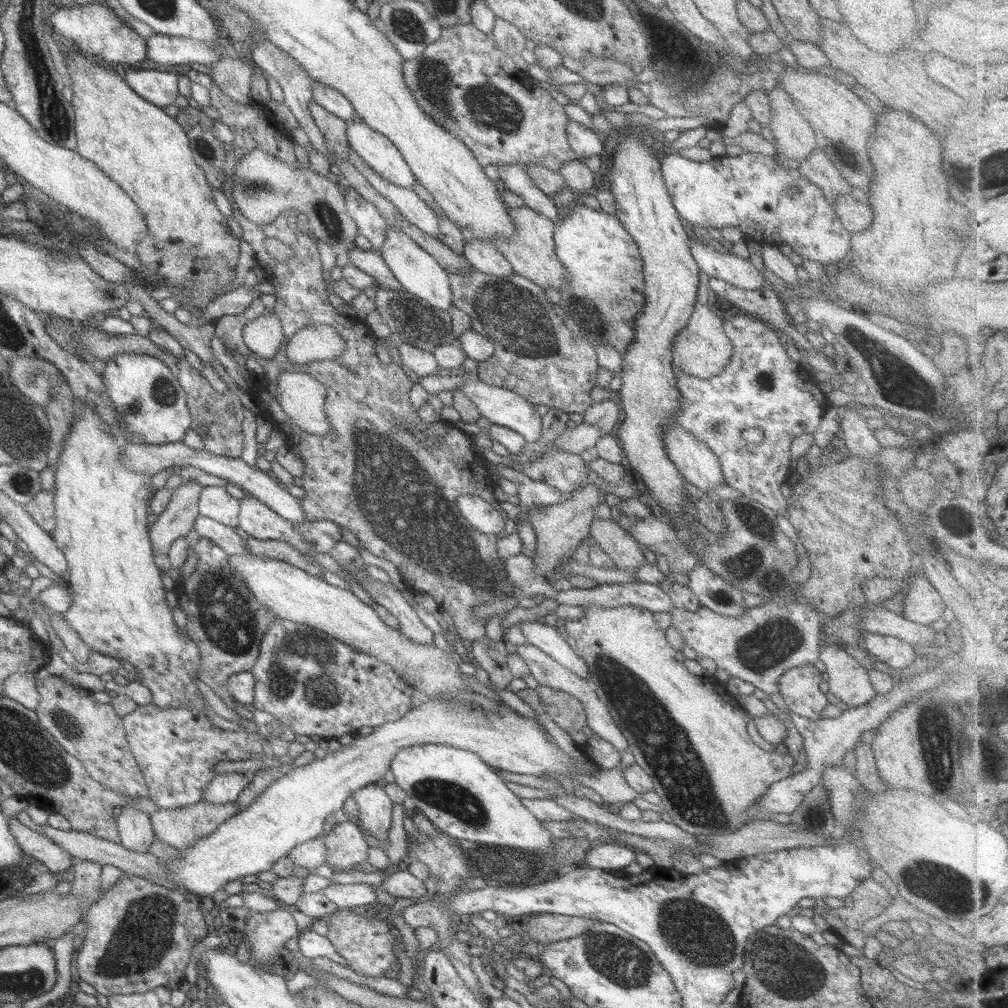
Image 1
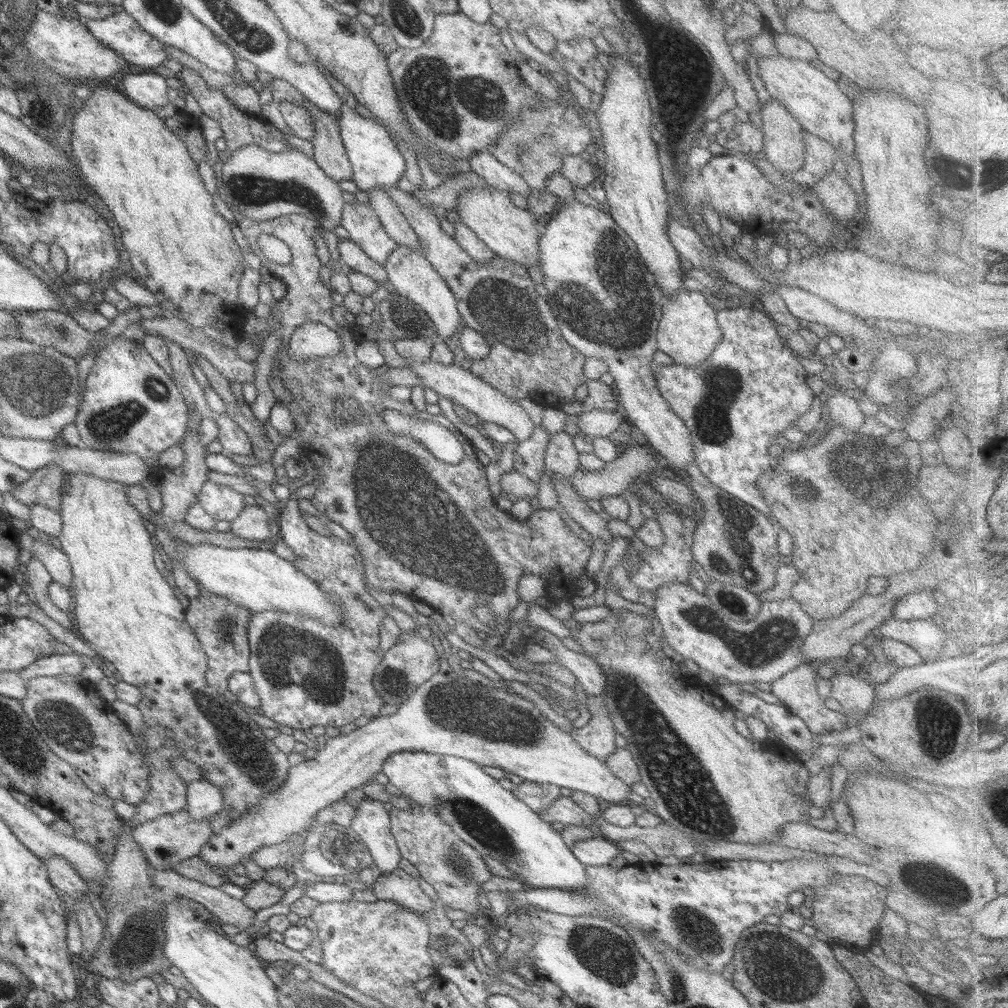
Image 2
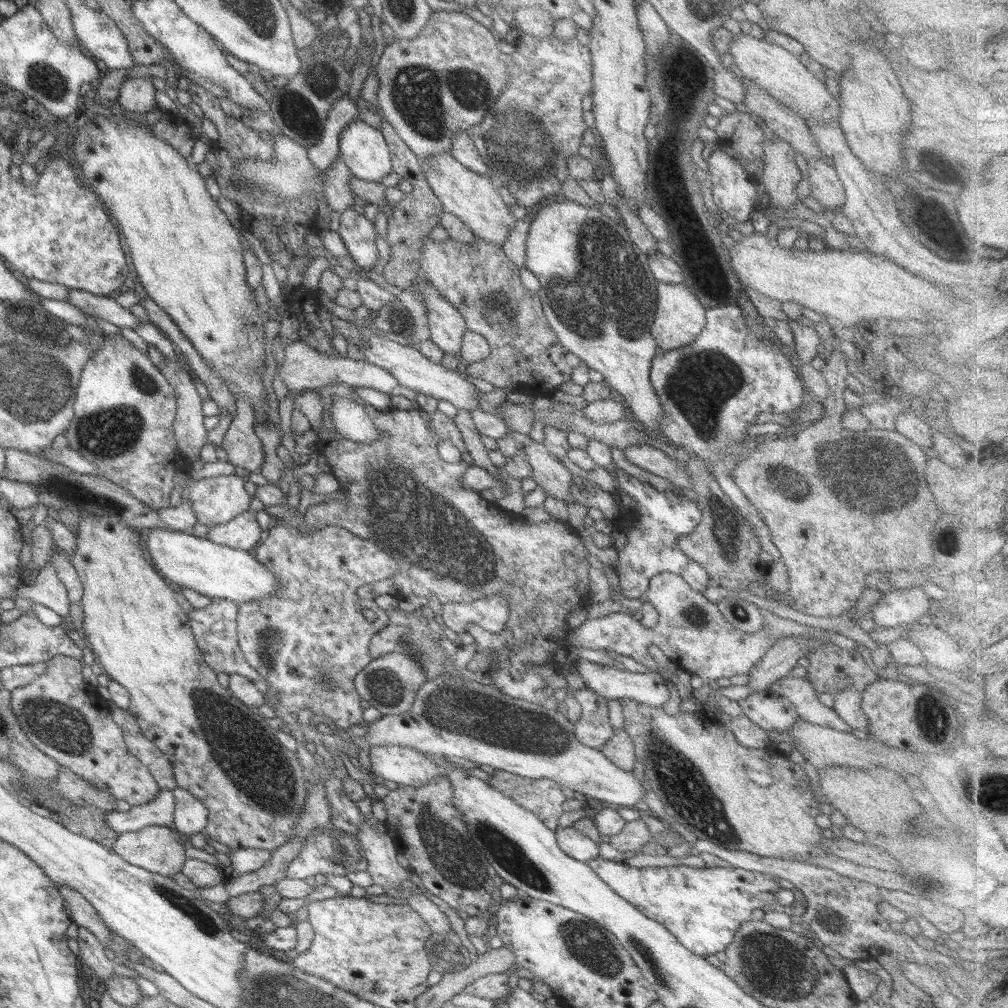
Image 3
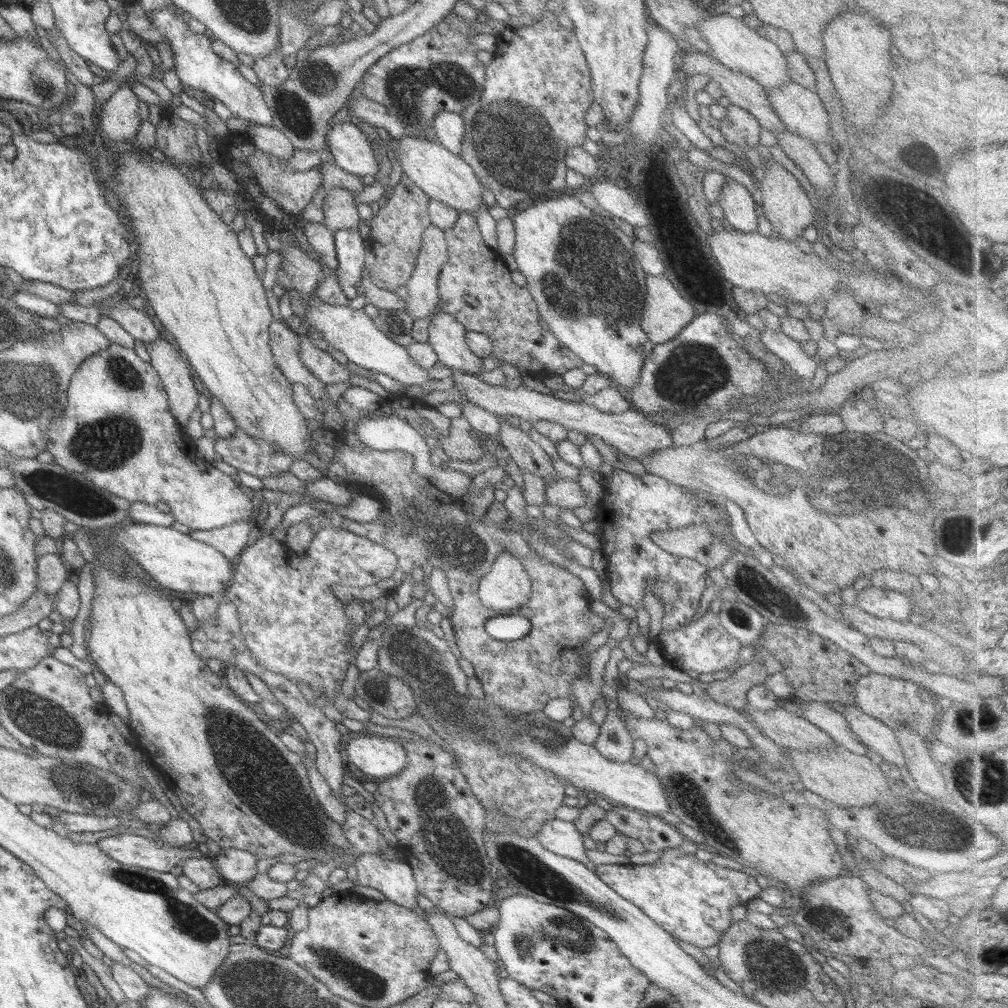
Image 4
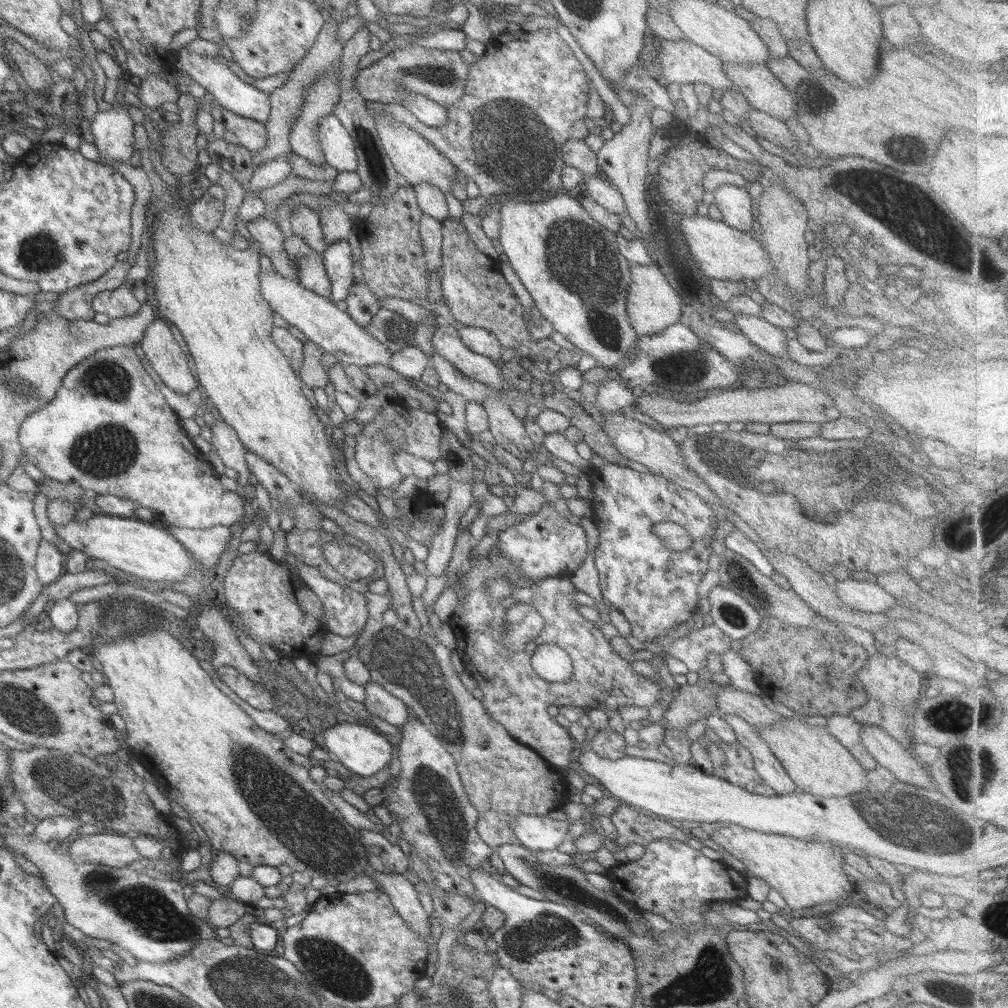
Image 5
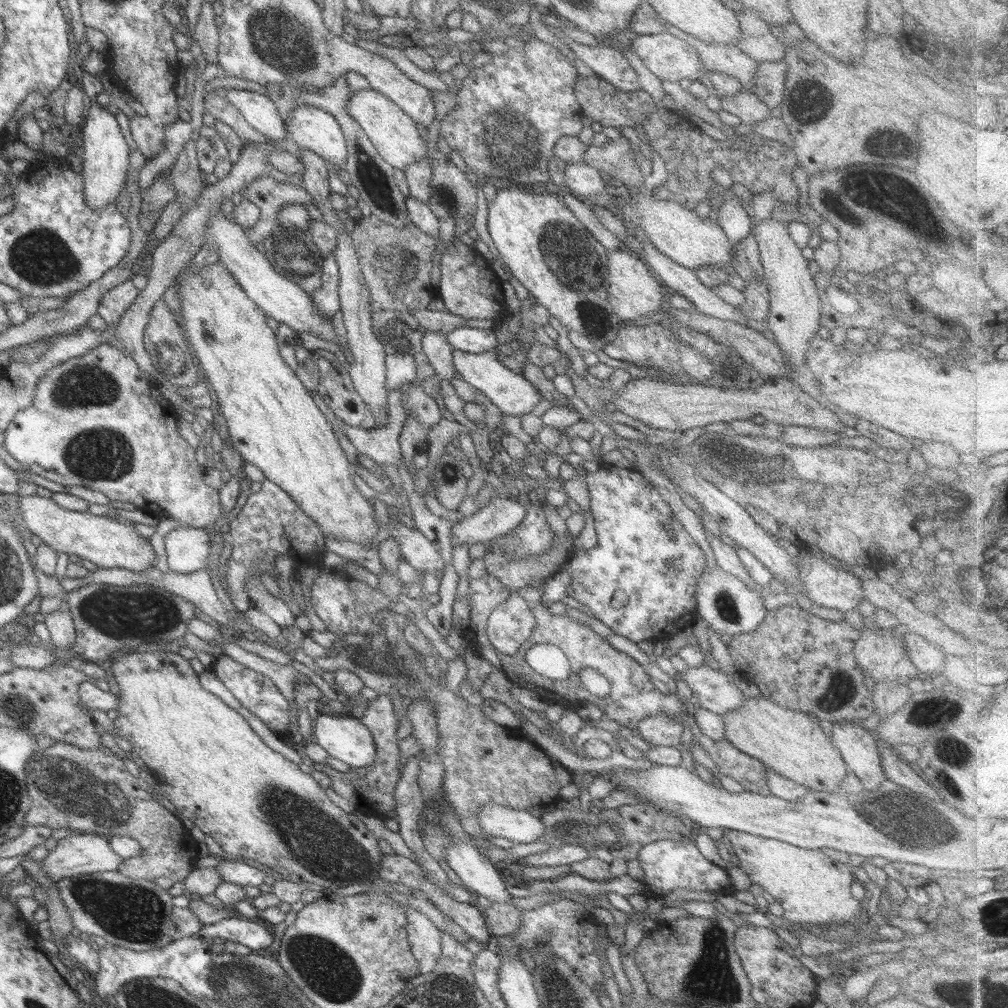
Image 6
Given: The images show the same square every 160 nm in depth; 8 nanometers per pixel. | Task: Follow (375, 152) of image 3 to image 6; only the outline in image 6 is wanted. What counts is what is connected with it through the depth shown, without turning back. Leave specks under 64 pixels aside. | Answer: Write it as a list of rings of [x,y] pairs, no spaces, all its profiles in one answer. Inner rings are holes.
[[[303,104],[297,105],[289,112],[285,124],[285,132],[287,132],[285,138],[291,138],[299,150],[313,152],[323,158],[327,164],[342,168],[345,163],[346,144],[335,117],[319,108]]]

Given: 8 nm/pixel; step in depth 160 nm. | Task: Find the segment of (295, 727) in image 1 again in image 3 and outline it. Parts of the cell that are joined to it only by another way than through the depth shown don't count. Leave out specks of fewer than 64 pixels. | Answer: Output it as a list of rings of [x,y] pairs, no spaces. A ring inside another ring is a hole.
[[[272,523],[251,553],[262,564],[263,570],[277,580],[277,591],[272,596],[237,604],[236,642],[245,662],[264,682],[264,694],[295,717],[305,708],[311,712],[313,722],[324,719],[341,733],[353,724],[362,723],[359,705],[362,698],[357,694],[353,679],[371,660],[367,647],[373,634],[389,622],[386,611],[373,601],[359,598],[355,591],[361,586],[390,578],[399,566],[391,555],[375,547],[373,542],[359,539],[346,529],[332,525],[301,536],[298,529]],[[361,610],[371,610],[375,618],[366,620]]]

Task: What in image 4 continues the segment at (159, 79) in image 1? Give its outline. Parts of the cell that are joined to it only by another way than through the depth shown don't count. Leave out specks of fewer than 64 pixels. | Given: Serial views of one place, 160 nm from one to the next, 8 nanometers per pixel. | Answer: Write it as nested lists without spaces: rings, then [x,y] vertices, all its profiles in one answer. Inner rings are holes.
[[[122,85],[101,106],[100,119],[94,123],[113,142],[133,141],[142,122],[139,118],[139,103],[129,85]]]

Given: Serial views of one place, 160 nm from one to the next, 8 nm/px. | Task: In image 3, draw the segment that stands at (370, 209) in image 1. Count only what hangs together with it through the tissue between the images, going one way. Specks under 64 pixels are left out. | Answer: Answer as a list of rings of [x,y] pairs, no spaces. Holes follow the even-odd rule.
[[[346,208],[337,214],[339,228],[336,233],[341,237],[350,259],[363,270],[376,264],[375,228],[357,208]]]

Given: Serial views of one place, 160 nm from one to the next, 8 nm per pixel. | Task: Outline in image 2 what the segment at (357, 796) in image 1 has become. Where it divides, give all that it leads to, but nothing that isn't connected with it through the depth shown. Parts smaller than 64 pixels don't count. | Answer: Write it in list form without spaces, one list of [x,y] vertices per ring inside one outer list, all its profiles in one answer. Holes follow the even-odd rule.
[[[371,798],[355,806],[353,818],[348,826],[363,843],[372,863],[381,872],[397,869],[401,858],[396,842],[389,832],[389,815],[382,803]]]

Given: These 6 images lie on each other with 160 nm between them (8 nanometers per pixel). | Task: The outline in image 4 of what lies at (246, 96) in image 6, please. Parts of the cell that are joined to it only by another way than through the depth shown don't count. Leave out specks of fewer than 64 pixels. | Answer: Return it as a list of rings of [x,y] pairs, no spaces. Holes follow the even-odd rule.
[[[171,7],[153,9],[148,20],[151,27],[161,35],[161,43],[171,47],[173,53],[173,72],[181,82],[182,87],[189,87],[199,95],[204,95],[212,102],[218,100],[231,112],[235,118],[247,120],[252,124],[270,126],[272,121],[271,110],[265,105],[260,90],[249,84],[239,74],[238,70],[229,62],[219,58],[211,50],[211,41],[204,35],[191,33],[183,24]]]

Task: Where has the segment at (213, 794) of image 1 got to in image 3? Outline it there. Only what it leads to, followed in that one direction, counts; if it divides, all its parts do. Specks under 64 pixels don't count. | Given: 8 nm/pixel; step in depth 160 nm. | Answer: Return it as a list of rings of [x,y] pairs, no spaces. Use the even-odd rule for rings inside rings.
[[[173,788],[171,794],[174,798],[174,811],[169,827],[185,838],[200,832],[207,820],[207,809],[204,804],[181,788]]]

